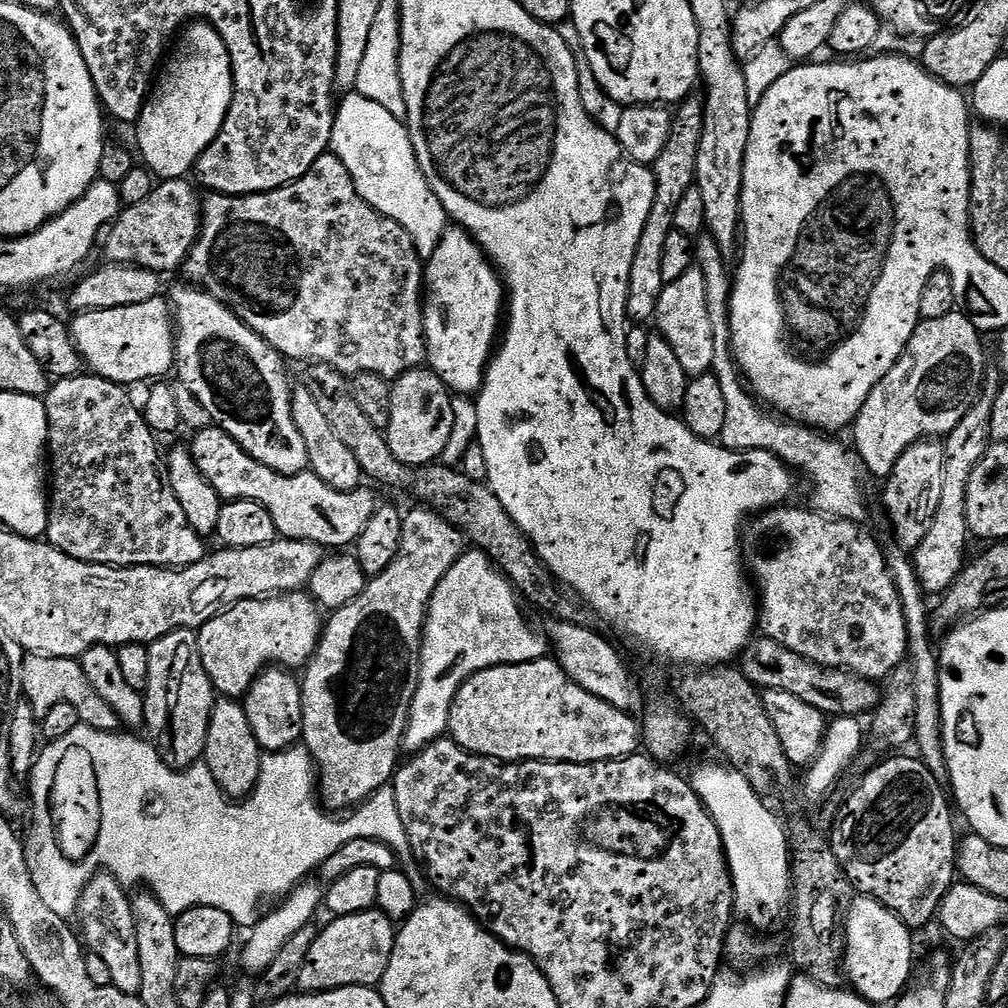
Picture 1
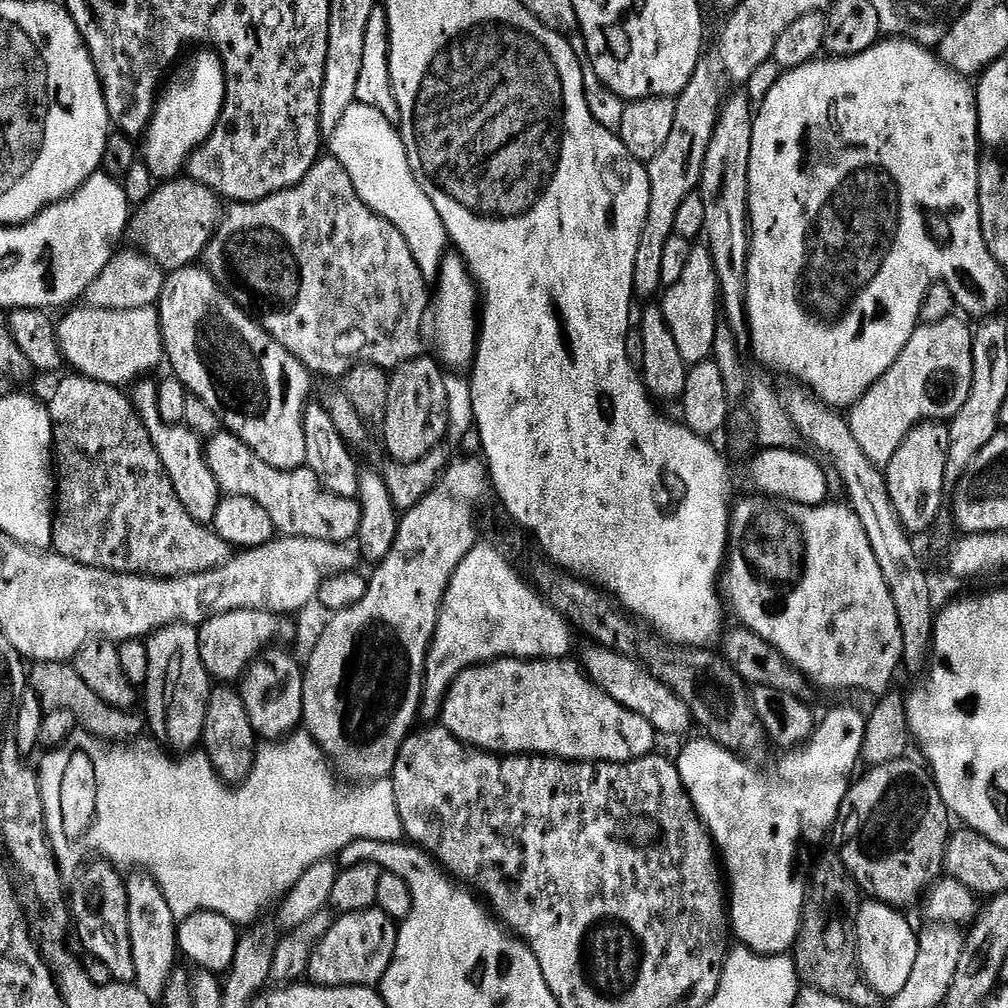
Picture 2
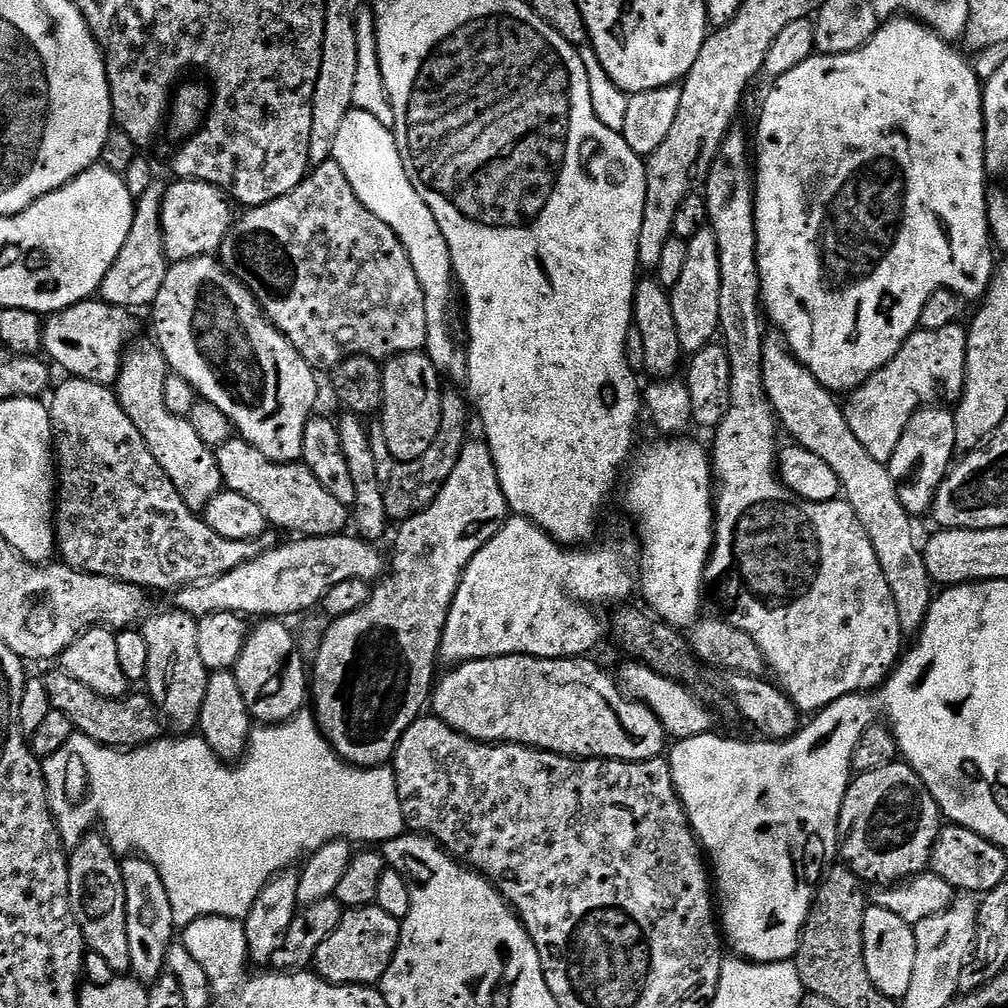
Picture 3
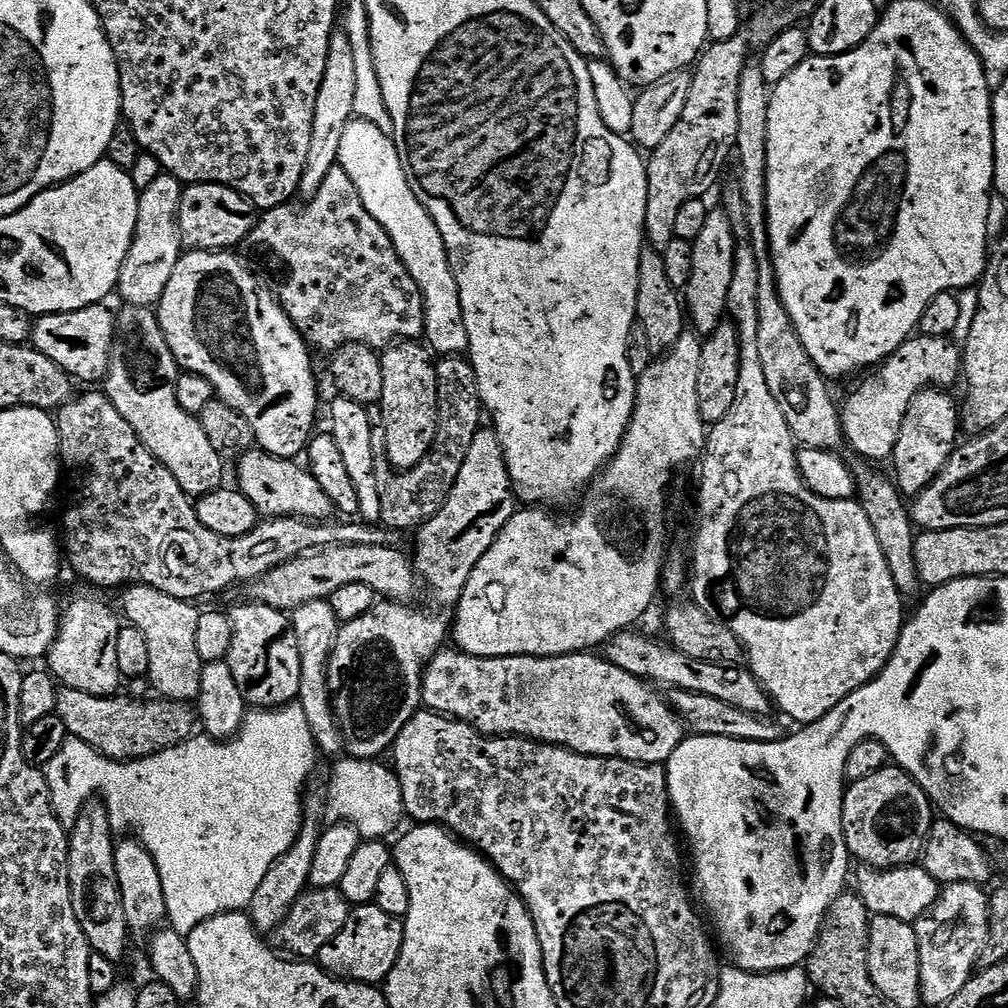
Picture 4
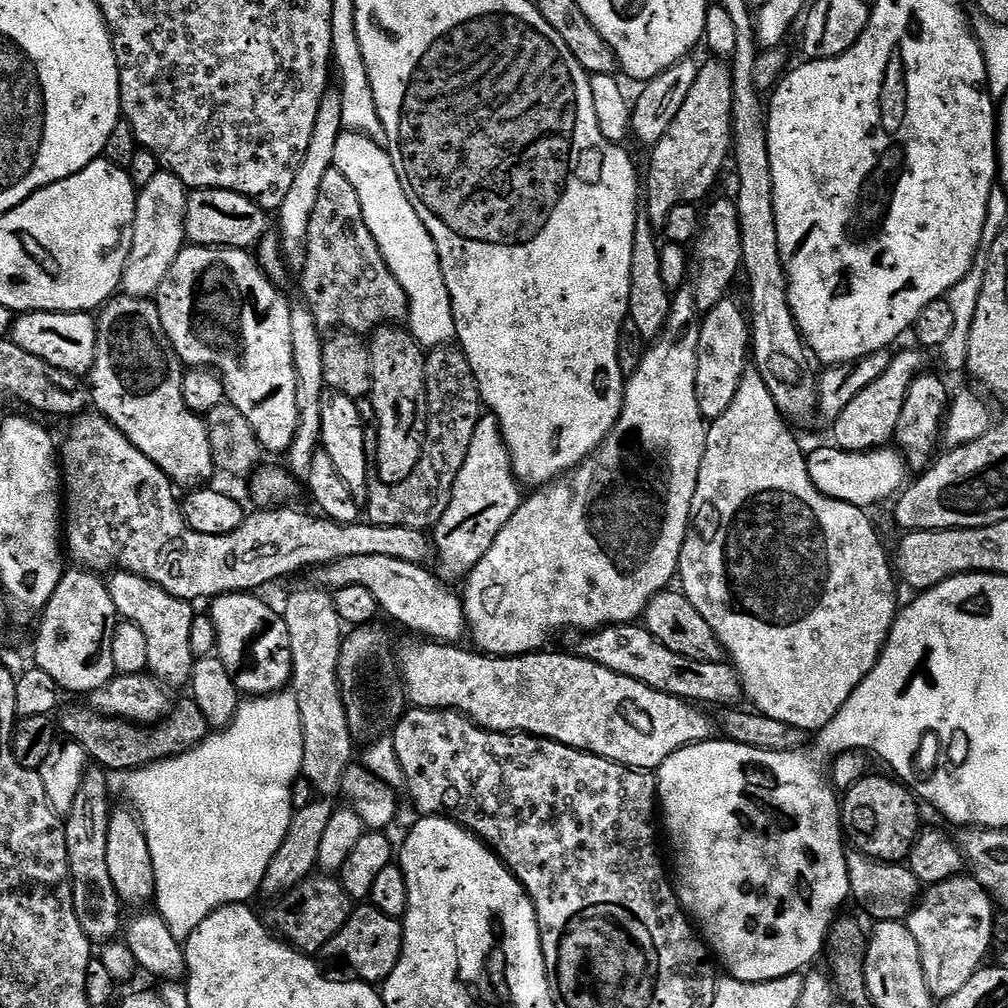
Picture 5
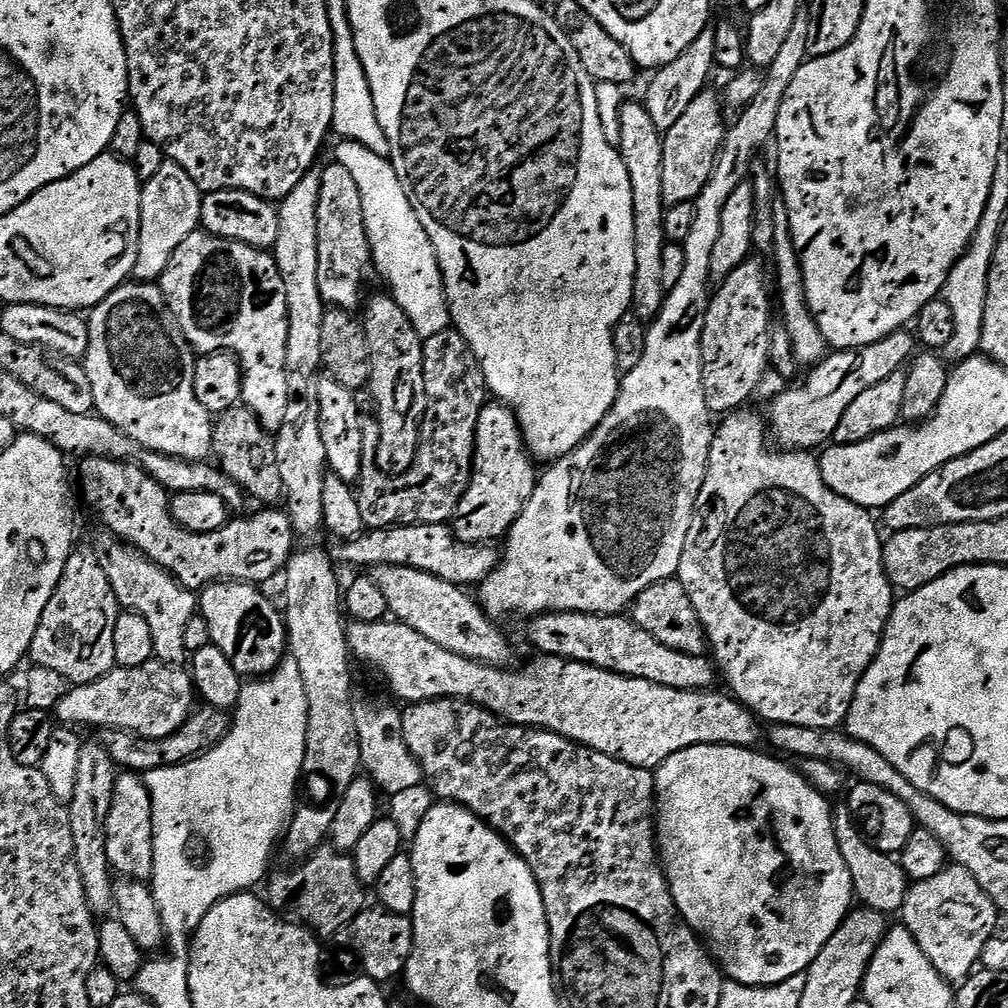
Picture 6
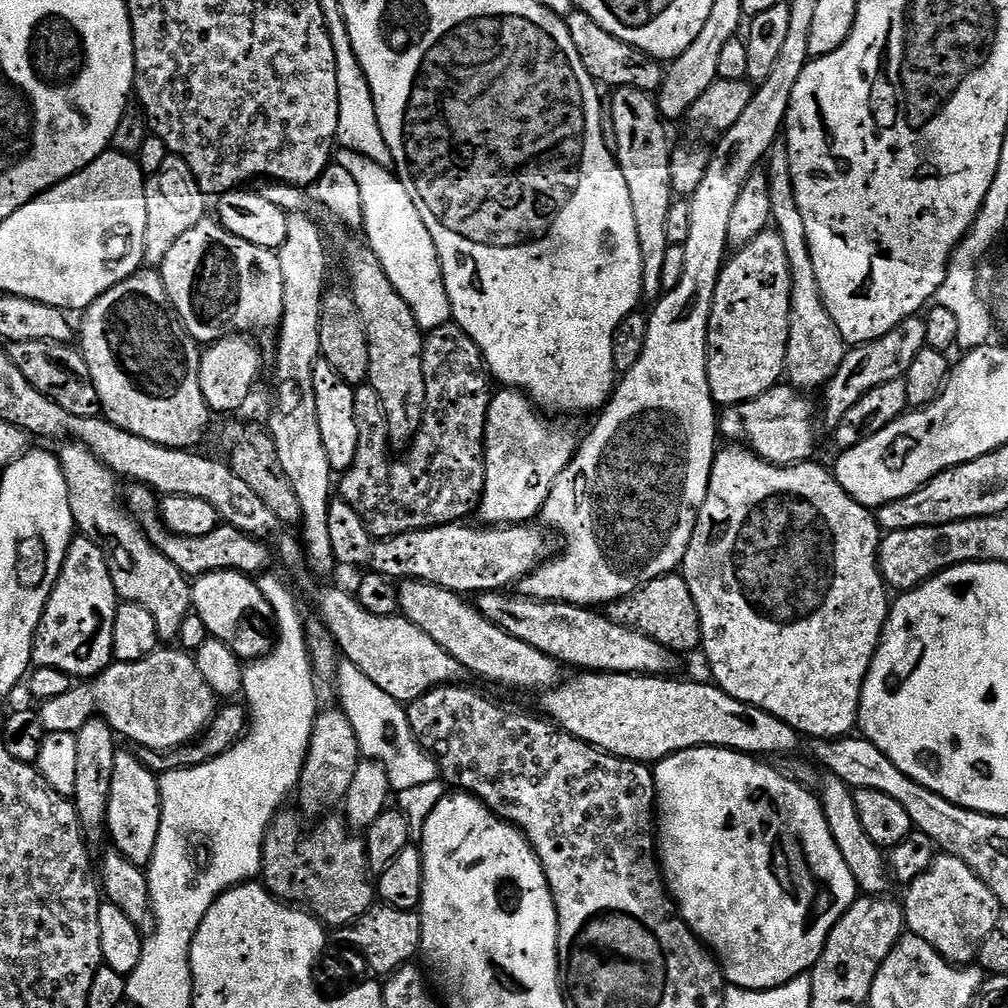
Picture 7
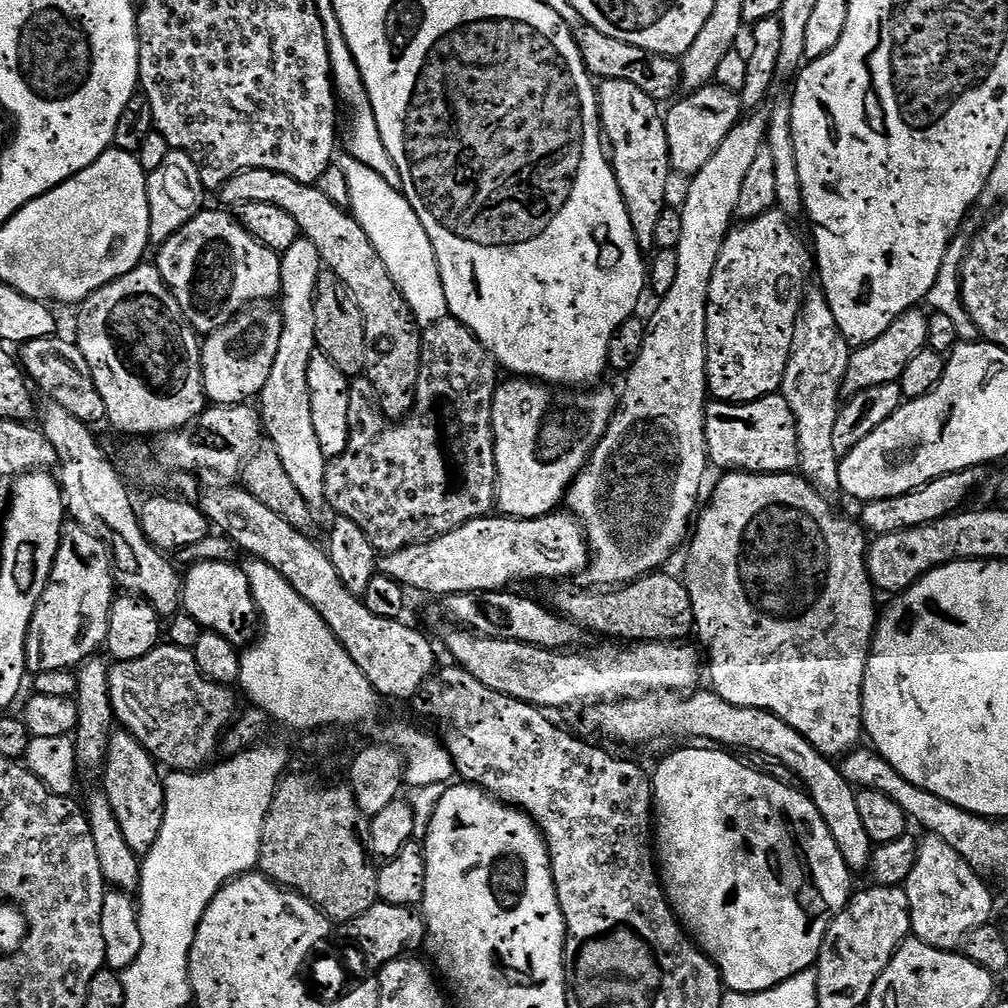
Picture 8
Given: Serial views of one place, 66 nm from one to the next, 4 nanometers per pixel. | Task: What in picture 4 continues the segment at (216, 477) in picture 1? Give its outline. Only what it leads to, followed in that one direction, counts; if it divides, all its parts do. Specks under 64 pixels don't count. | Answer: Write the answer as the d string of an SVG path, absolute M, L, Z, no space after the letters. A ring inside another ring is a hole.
M256 446L241 452L235 464L238 490L250 498L250 502L254 502L261 517L298 516L302 520L313 522L328 522L333 519L334 509L330 498L326 498L326 492L322 486L318 486L318 478L314 478L314 474L303 463L271 456Z

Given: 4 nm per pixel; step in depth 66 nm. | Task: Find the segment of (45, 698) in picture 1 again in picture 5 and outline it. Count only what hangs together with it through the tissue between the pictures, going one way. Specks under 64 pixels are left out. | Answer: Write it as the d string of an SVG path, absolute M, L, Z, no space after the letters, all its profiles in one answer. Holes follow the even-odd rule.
M185 698L180 705L178 703L169 711L168 715L160 720L159 723L133 723L131 720L120 719L117 716L106 716L95 709L83 704L72 704L61 707L58 712L58 728L61 733L64 732L69 741L80 744L84 747L85 752L93 761L96 760L101 769L109 773L123 774L132 771L133 768L145 768L147 764L153 764L159 760L169 760L178 754L190 751L194 746L198 746L210 735L210 725L206 714L191 698Z

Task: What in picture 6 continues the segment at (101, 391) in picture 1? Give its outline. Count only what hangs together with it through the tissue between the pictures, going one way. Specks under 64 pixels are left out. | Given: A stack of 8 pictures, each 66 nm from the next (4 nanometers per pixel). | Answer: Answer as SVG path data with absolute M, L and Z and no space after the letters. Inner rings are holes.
M89 456L81 459L79 462L81 463L80 476L84 479L84 500L94 511L96 511L97 518L108 527L105 529L107 529L111 535L115 536L117 540L122 540L125 544L132 545L132 547L138 549L144 556L150 558L160 568L167 570L167 572L171 573L171 575L188 591L198 592L208 585L217 582L239 582L242 584L255 584L257 586L263 585L263 580L272 580L275 576L277 579L277 577L283 573L284 569L288 567L288 562L294 555L292 543L297 543L298 537L296 531L292 528L292 517L288 515L287 511L280 509L279 512L279 507L265 507L263 510L260 510L264 512L256 512L253 516L246 517L245 520L238 520L242 518L233 519L227 528L219 528L216 533L198 534L197 532L187 532L187 530L172 517L172 505L170 503L170 493L168 489L162 487L153 476L149 476L148 473L140 467L139 463L125 462L123 460L108 460L104 456ZM447 523L398 525L392 528L365 530L347 542L336 542L330 555L337 565L357 564L360 570L386 566L406 566L434 574L450 584L479 586L498 567L498 552L492 546L462 544Z

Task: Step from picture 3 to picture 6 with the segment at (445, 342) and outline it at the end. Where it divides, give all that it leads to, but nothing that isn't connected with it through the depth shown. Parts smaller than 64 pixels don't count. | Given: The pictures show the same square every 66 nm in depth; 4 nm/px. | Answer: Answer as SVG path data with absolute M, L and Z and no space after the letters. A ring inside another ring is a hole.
M341 139L339 143L334 160L335 163L346 166L354 182L358 182L358 194L362 198L364 229L372 247L375 271L384 275L385 282L392 287L390 289L392 299L398 306L402 306L402 310L410 318L414 330L421 338L448 330L452 324L452 310L448 307L448 295L444 293L444 275L440 272L440 263L434 246L394 170L391 159L374 154L366 146L356 144L352 140Z

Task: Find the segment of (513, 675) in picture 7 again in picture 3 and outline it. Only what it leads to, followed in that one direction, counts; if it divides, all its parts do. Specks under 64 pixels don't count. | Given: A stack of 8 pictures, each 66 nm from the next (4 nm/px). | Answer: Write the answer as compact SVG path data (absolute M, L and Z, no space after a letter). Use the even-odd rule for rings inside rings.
M341 534L338 536L309 536L293 539L293 544L282 544L234 570L203 583L188 584L174 592L175 607L194 617L213 616L219 612L235 612L245 618L289 618L299 612L308 612L323 601L325 594L338 582L366 580L376 582L385 575L386 556L379 552L375 543L361 540L359 535Z

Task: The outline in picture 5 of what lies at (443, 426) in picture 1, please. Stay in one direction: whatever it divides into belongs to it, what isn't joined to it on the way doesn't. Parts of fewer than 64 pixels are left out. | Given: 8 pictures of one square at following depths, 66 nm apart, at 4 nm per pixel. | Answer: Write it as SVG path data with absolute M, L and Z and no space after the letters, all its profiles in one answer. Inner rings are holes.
M385 326L375 329L370 336L370 351L372 353L372 373L374 374L370 403L372 403L373 410L376 411L376 420L380 423L380 429L376 432L380 441L377 444L375 441L374 444L374 472L375 475L377 472L376 476L382 483L400 483L414 473L426 447L429 420L427 378L424 369L426 352L413 338L411 331L404 326Z

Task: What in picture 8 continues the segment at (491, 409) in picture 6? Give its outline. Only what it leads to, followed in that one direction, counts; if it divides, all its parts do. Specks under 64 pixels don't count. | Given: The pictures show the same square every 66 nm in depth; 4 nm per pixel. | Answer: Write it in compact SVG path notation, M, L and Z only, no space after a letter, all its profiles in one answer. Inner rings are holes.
M527 378L497 383L492 428L499 515L533 520L555 513L565 503L569 486L606 434L618 407L617 389L592 391L596 390L553 390Z

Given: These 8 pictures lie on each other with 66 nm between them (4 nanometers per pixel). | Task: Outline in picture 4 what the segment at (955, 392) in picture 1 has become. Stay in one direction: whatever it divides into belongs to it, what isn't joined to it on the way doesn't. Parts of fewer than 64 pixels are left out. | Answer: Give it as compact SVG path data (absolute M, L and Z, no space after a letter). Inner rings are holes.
M916 334L905 340L893 356L868 374L873 376L866 377L839 409L841 430L847 447L852 447L858 455L868 460L887 461L898 442L898 430L902 430L902 418L906 418L910 402L914 402L923 388L951 389L951 384L958 380L961 372L961 349L949 337L934 338Z

